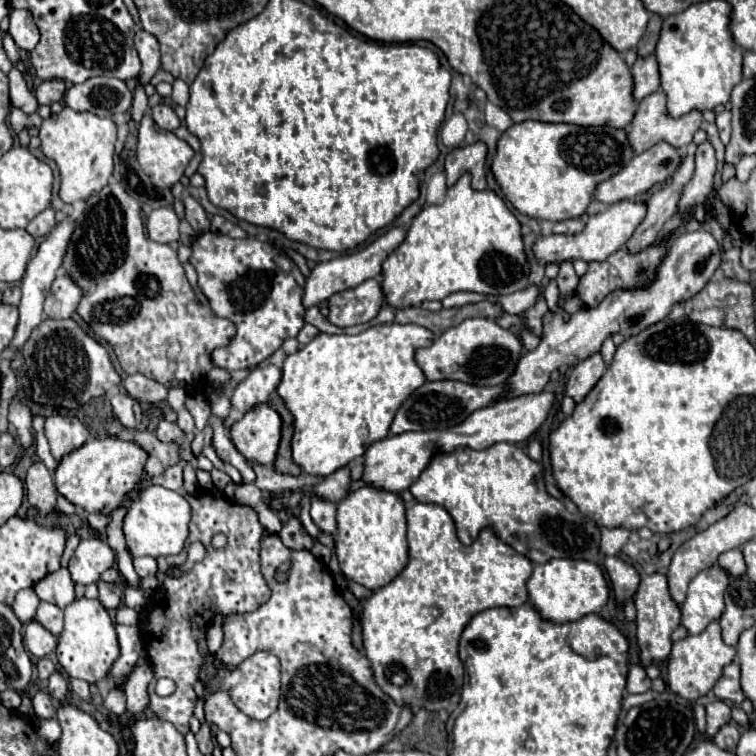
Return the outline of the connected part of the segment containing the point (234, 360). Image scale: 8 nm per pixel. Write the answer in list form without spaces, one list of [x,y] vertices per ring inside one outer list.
[[[201,233],[195,243],[191,245],[193,255],[189,263],[195,267],[199,275],[199,287],[207,295],[209,305],[217,317],[227,317],[231,323],[235,323],[237,333],[225,347],[217,347],[211,351],[211,361],[215,367],[221,367],[225,371],[237,371],[237,369],[255,369],[259,363],[263,363],[269,355],[273,355],[289,337],[297,337],[297,333],[303,327],[303,315],[305,309],[301,305],[303,297],[303,285],[305,277],[297,269],[297,265],[281,255],[271,243],[263,243],[259,239],[247,237],[247,239],[231,239],[221,233]]]

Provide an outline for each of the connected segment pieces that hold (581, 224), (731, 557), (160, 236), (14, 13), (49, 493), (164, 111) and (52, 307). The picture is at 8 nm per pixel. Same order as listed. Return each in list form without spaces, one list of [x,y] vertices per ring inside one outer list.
[[[567,219],[567,221],[559,221],[553,227],[553,233],[563,233],[563,235],[575,235],[581,233],[585,229],[585,221],[583,219]]]
[[[731,549],[719,555],[719,565],[731,575],[731,577],[743,577],[747,575],[747,563],[743,559],[741,549]]]
[[[171,207],[153,209],[147,217],[147,233],[151,241],[175,245],[179,243],[179,217]]]
[[[11,9],[9,13],[9,33],[19,49],[33,51],[39,43],[39,29],[33,15],[25,9]]]
[[[33,463],[27,471],[25,479],[25,491],[27,491],[27,501],[33,505],[39,515],[51,515],[55,511],[55,499],[57,491],[53,487],[53,477],[45,463]]]
[[[167,103],[155,105],[155,107],[151,109],[151,117],[153,117],[153,121],[155,121],[161,129],[165,129],[165,131],[175,131],[175,129],[179,127],[179,119],[177,119],[173,107],[167,105]]]
[[[65,275],[57,277],[53,281],[51,293],[45,299],[45,307],[43,313],[47,319],[69,319],[81,299],[81,289]]]

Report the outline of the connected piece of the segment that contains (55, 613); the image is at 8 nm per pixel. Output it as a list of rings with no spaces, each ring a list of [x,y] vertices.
[[[41,603],[37,607],[35,621],[39,625],[43,625],[55,637],[59,637],[61,631],[63,631],[63,611],[57,605],[53,605],[53,603]]]

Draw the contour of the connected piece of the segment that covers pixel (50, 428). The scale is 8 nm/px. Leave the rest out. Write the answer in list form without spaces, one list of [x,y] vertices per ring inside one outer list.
[[[53,413],[45,419],[45,435],[51,445],[53,457],[59,461],[61,455],[81,447],[87,441],[85,425],[71,413]]]

